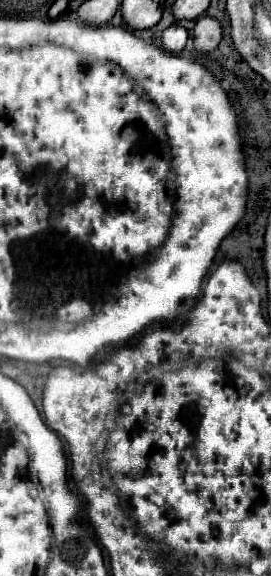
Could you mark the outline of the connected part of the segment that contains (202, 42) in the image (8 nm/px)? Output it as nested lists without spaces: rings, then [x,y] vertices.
[[[200,17],[194,27],[194,47],[202,53],[214,51],[222,39],[220,21],[214,17]]]

